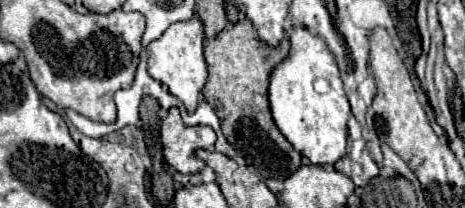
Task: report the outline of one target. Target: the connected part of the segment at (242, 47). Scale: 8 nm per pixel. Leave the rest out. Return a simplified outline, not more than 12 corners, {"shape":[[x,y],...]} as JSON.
{"shape":[[250,20],[204,46],[202,94],[250,170],[286,180],[302,154],[276,128],[270,74],[288,56]]}

